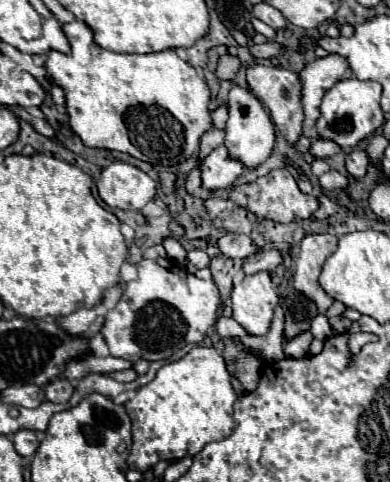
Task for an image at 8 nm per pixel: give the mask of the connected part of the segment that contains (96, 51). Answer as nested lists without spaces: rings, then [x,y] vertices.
[[[73,20],[63,24],[63,32],[69,38],[71,52],[63,54],[57,50],[47,52],[45,70],[51,80],[55,80],[67,98],[67,114],[71,118],[71,128],[85,146],[107,148],[117,152],[127,152],[149,164],[177,166],[179,162],[193,156],[199,148],[199,138],[211,128],[209,116],[209,88],[205,78],[201,78],[191,64],[181,60],[173,50],[153,52],[153,54],[117,54],[95,44],[91,28]]]

